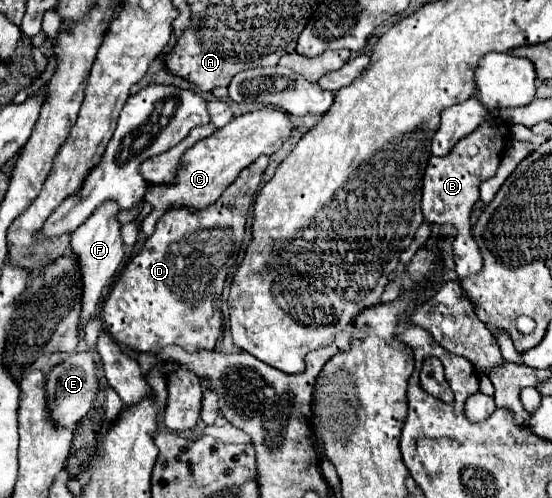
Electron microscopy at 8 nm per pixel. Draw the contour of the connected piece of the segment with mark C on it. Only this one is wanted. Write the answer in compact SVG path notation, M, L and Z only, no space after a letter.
M265 108L243 116L235 116L227 126L219 128L213 136L197 142L189 152L185 152L175 184L147 188L145 202L153 206L153 212L147 215L147 218L143 218L141 232L145 236L151 236L155 230L155 222L161 218L161 214L169 210L169 204L177 204L177 208L179 206L205 208L207 204L213 204L225 190L225 186L231 184L243 168L253 164L263 154L271 156L273 152L277 152L289 138L289 134L291 134L291 120L285 112L277 108Z

